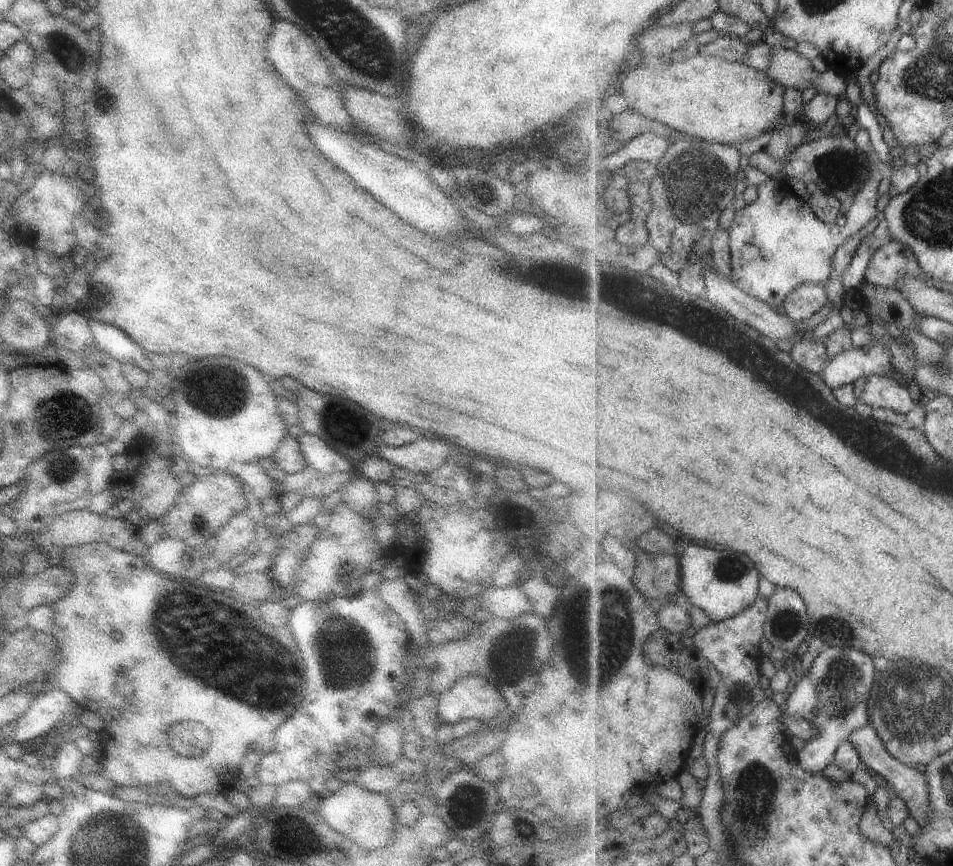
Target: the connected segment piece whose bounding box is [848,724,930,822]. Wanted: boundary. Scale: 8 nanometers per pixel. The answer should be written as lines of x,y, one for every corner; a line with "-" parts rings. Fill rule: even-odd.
872,724
856,730
848,738
848,742
854,742
858,746
858,750
862,754
862,760
868,768
872,768
874,772
887,780
887,786
890,788
892,797
902,796
904,800
908,800
908,808
910,808
910,812
918,822
928,822
930,820
930,784
928,784
925,769
906,764
902,760
898,760
896,756
892,756
885,747
886,744
884,744
880,733

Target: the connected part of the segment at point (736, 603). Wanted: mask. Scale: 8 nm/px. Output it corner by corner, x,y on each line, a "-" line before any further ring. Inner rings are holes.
696,544
677,549
682,558
682,590
712,621
722,622
740,616
760,598
762,574
750,556
732,550
702,548

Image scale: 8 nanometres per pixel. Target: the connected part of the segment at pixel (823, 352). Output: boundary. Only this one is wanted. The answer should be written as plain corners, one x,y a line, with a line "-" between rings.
808,336
794,341
791,353
796,362
800,362
800,366
813,373
822,373
831,359
827,344

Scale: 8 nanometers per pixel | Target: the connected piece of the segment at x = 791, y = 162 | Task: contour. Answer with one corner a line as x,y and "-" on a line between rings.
826,134
816,140
810,140
798,147
798,150
790,153
790,156
782,160
774,160
766,149
753,153
749,162
751,166
768,174
768,176
778,176
780,172
791,177
795,177
804,183
809,181
816,183
818,190
827,192
840,198
845,204
849,205
854,201
856,192
864,186
865,175
864,154
859,152
855,140
848,136
838,136

